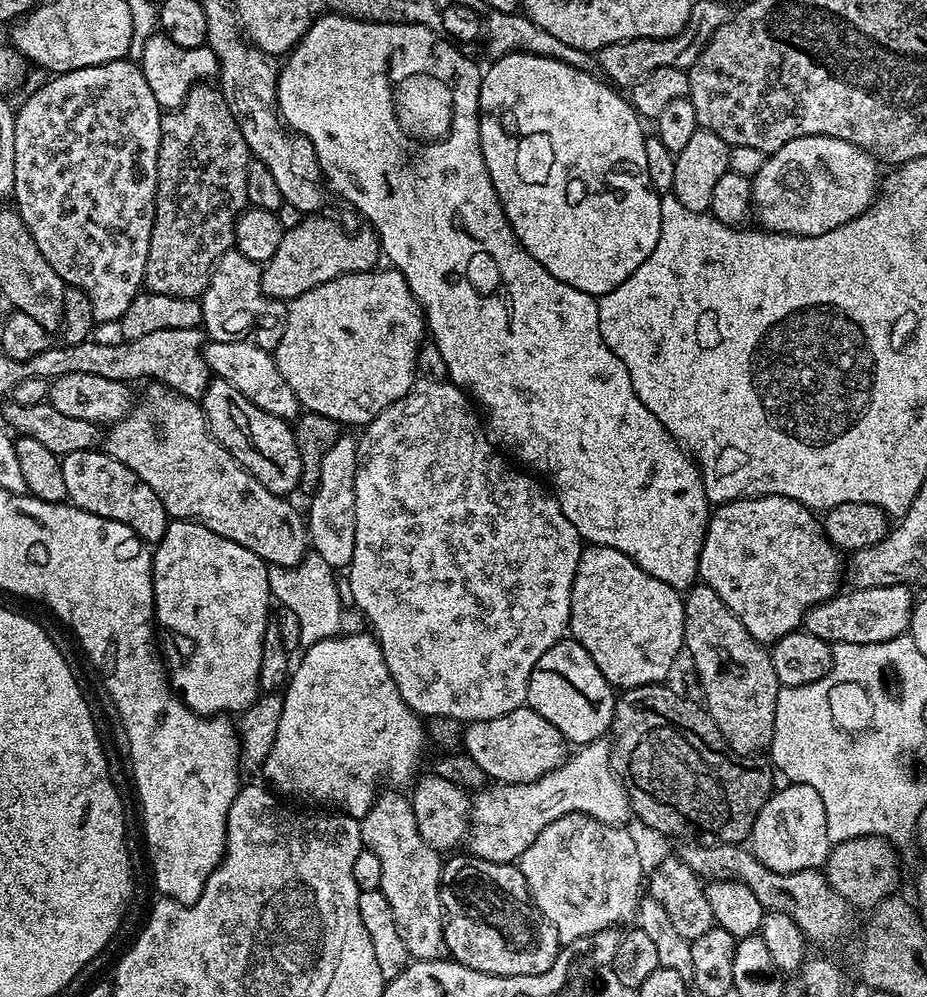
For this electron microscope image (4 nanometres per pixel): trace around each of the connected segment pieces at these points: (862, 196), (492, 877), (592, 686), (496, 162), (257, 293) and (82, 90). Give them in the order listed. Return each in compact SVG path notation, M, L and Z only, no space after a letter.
M803 136L794 138L794 142L786 142L786 146L771 153L765 159L762 170L758 170L758 174L751 177L752 208L754 216L760 219L759 227L785 236L817 236L858 218L878 199L882 172L880 176L876 167L876 157L842 138Z
M471 854L463 855L448 858L453 860L445 859L440 870L440 907L447 955L460 964L470 966L470 970L482 970L495 976L542 974L542 970L550 970L562 944L556 939L555 928L537 912L519 867L515 863L486 862Z
M571 638L559 640L535 663L527 686L527 700L527 707L541 714L542 718L562 733L569 745L576 744L575 746L583 746L592 740L601 739L611 729L612 719L618 713L618 696L612 685L608 683L602 670L594 666L594 658L590 658L584 647Z
M512 52L508 56L493 59L491 63L492 72L485 71L480 82L480 149L490 174L490 182L494 182L494 190L502 202L506 218L518 242L539 264L546 266L554 278L566 282L566 286L574 286L574 290L582 290L597 298L605 296L626 282L626 278L630 278L630 274L634 274L634 270L638 270L638 266L650 258L654 246L658 246L658 234L662 226L661 193L654 190L646 170L646 129L640 125L643 124L641 117L636 115L636 109L625 97L623 100L619 96L620 92L611 83L605 82L599 75L591 76L591 71L575 68L561 60Z
M230 250L222 254L222 258L216 260L211 274L208 276L208 285L204 295L199 297L202 318L202 328L209 341L218 342L246 342L257 344L259 348L274 350L284 333L284 317L286 315L286 304L283 300L273 300L271 296L265 296L260 288L261 265L256 264L246 254Z
M125 58L53 75L41 88L34 89L25 98L24 105L21 108L17 107L14 115L16 125L14 126L14 190L12 196L16 212L22 218L22 222L26 222L26 230L30 230L30 238L38 242L38 250L42 250L42 258L46 258L46 262L54 266L54 270L63 278L65 285L82 290L90 298L93 321L97 325L115 325L122 318L122 314L126 314L130 302L134 302L134 298L140 295L144 282L146 258L150 250L150 234L156 217L158 146L160 145L160 117L162 115L158 98L154 98L150 90L150 82L146 82L139 63Z

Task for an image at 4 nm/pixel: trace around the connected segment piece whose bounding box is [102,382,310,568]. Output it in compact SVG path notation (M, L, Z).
M152 382L147 385L148 393L144 396L144 401L137 403L132 411L118 421L117 424L111 425L103 433L102 448L108 455L113 456L118 462L122 462L122 466L126 466L130 470L134 470L134 474L138 474L138 478L142 478L142 482L146 482L146 486L150 486L150 490L154 490L154 494L158 494L158 498L162 502L162 506L167 510L172 520L194 520L202 526L206 526L210 530L214 530L214 534L222 534L222 538L230 538L230 542L238 542L238 546L246 546L246 550L254 550L254 554L258 554L258 558L262 558L265 564L275 566L277 568L294 568L304 557L305 552L309 551L308 529L306 527L305 517L291 503L291 499L275 496L270 490L266 490L266 486L262 486L262 482L258 482L247 472L233 456L226 451L212 433L208 431L208 417L201 405L197 401L179 396L172 389L164 387L159 382Z

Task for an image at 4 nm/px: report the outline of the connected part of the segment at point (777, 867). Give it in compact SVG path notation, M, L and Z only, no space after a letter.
M789 783L784 787L777 789L759 811L752 827L750 850L756 860L778 873L821 869L832 849L821 795L814 787L805 784Z

